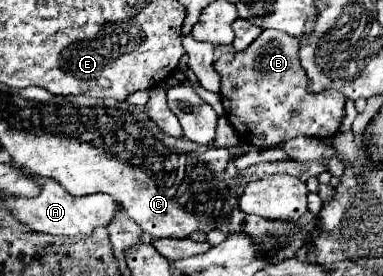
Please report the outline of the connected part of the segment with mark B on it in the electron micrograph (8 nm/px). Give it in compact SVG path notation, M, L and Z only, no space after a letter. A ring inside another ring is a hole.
M265 29L245 51L235 57L221 57L215 69L221 75L221 101L227 119L241 141L259 149L271 149L299 135L327 139L339 131L345 95L339 91L313 95L305 89L305 71L299 65L299 41L283 31Z

